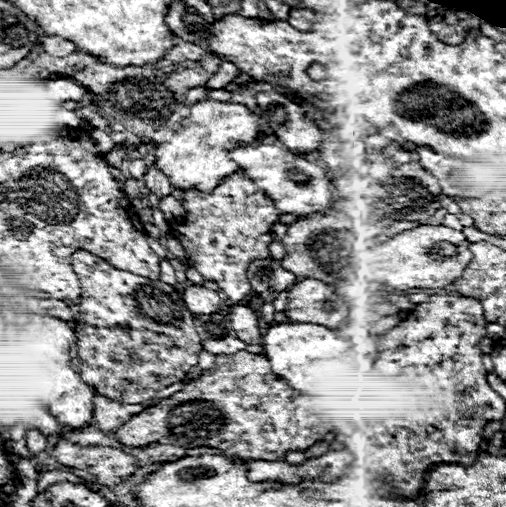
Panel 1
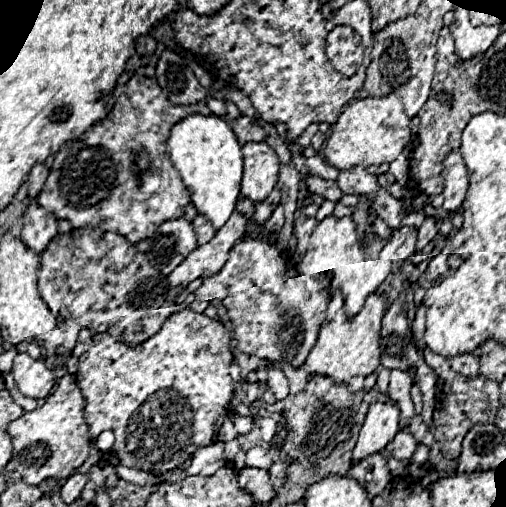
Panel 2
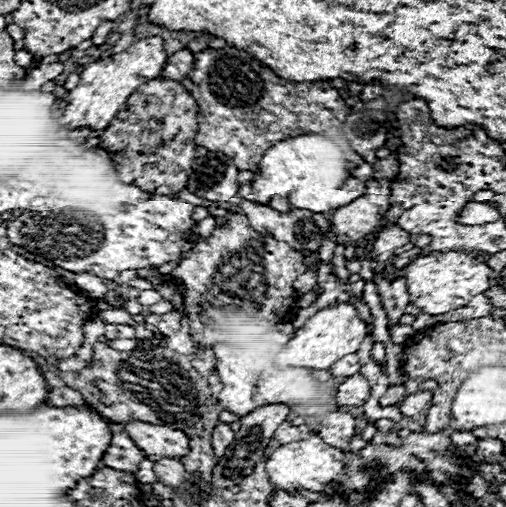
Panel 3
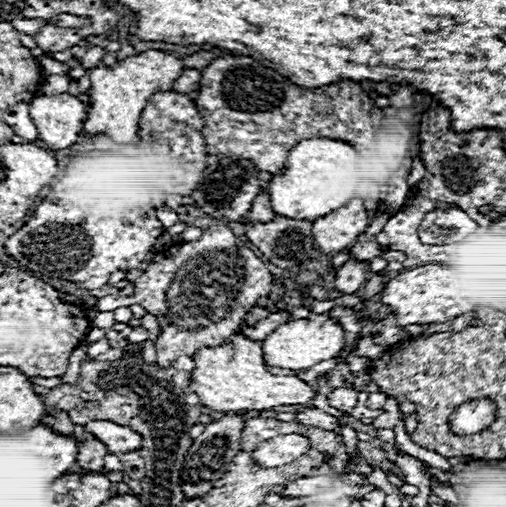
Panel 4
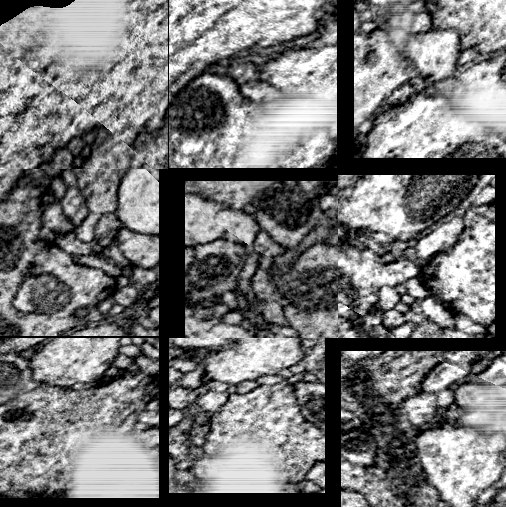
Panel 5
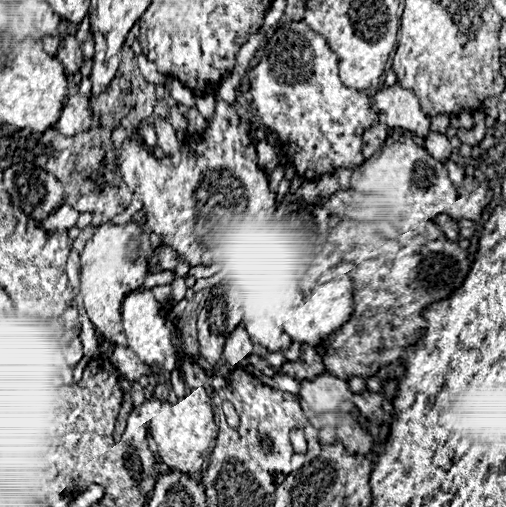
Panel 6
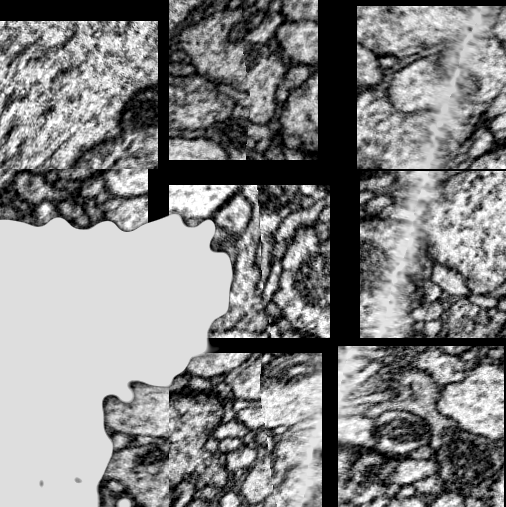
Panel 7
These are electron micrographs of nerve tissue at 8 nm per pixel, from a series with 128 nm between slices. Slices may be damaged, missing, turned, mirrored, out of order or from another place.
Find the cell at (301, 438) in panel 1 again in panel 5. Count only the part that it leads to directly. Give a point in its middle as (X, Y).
(207, 137)

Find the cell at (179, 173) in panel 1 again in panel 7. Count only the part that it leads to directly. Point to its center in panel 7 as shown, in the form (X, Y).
(270, 404)

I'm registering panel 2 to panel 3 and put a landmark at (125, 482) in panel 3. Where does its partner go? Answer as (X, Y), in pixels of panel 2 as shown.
(392, 490)

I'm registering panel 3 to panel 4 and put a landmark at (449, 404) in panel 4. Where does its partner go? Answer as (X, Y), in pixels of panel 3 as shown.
(468, 387)

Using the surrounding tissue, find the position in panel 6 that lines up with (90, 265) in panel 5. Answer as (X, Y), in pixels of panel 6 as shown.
(270, 387)

